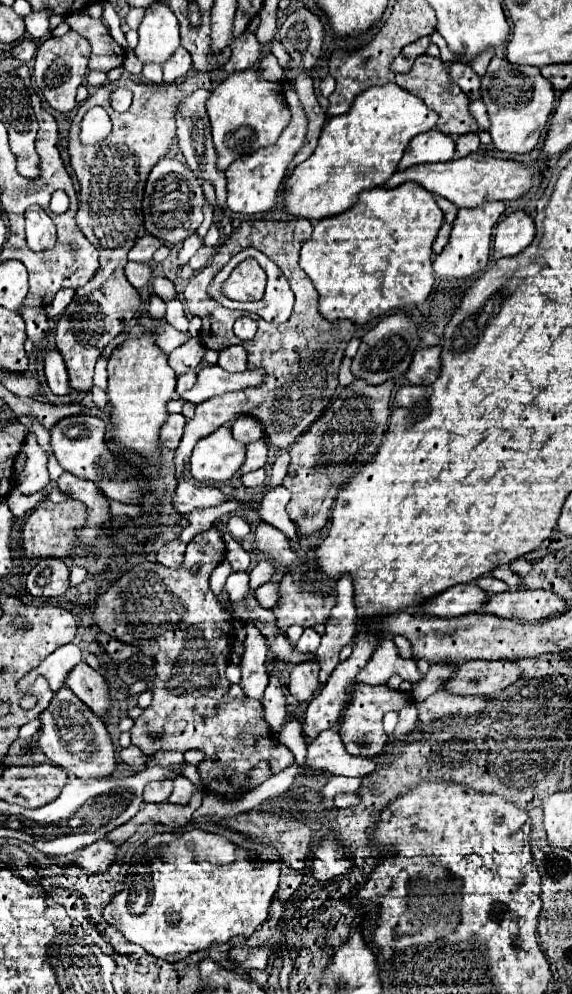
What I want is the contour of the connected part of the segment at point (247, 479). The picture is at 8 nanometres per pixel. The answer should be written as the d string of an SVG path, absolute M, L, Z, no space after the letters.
M260 468L260 470L254 470L254 472L248 472L242 476L242 484L246 488L256 488L256 486L262 486L266 482L266 470Z

